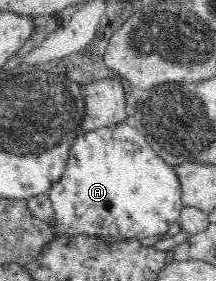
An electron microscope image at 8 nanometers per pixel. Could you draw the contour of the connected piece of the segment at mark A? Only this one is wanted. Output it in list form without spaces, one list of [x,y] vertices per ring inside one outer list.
[[[126,122],[80,133],[69,150],[60,182],[47,194],[54,208],[54,219],[48,226],[58,236],[111,235],[142,239],[166,234],[170,225],[178,222],[180,211],[184,207],[181,202],[181,184],[173,166],[166,164],[147,143],[145,136]]]

